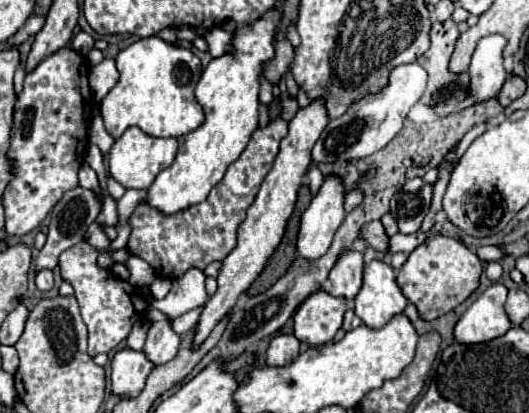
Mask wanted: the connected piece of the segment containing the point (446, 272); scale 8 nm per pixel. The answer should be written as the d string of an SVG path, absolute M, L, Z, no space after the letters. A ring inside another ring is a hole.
M438 235L434 239L424 241L408 255L408 261L398 271L396 281L404 297L416 305L422 319L430 321L466 301L480 287L480 275L482 263L472 249L464 247L460 241L452 237Z

